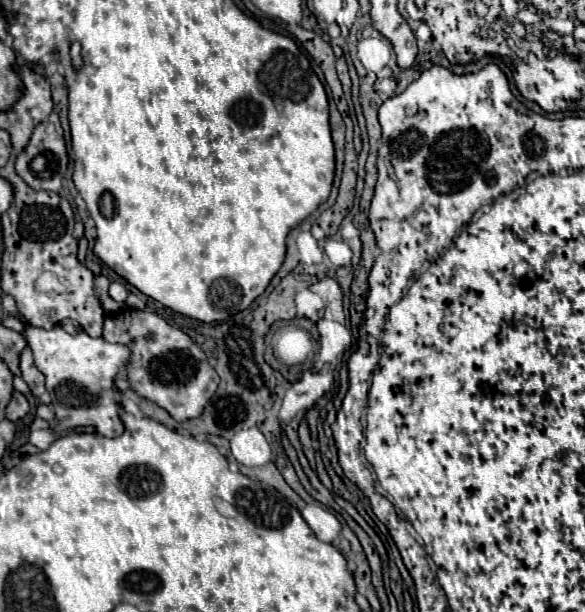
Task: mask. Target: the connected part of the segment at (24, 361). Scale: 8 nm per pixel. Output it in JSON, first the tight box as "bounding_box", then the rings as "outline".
{"bounding_box":[20,346,46,398],"outline":[[[26,346],[26,348],[22,350],[22,354],[20,354],[20,370],[22,370],[24,382],[30,386],[30,392],[32,392],[36,398],[42,398],[42,396],[46,394],[44,374],[34,366],[30,346]]]}

